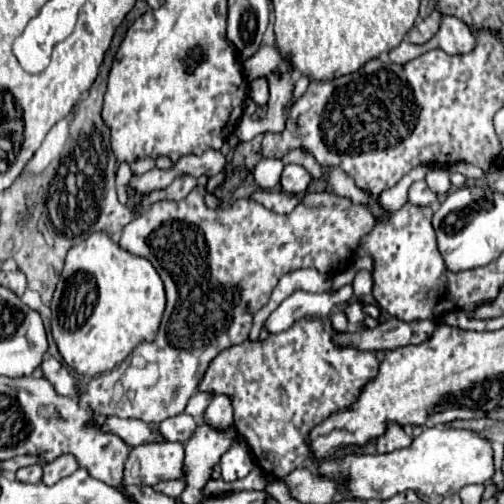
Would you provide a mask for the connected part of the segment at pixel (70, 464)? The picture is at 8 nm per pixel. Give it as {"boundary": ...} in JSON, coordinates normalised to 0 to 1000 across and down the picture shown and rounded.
{"boundary":[[[117,905],[113,913],[105,913],[101,921],[93,921],[89,929],[85,929],[85,956],[93,960],[93,964],[105,964],[105,960],[113,960],[121,948],[129,948],[129,944],[137,944],[137,940],[145,940],[153,933],[153,913],[145,909],[145,905]]]}

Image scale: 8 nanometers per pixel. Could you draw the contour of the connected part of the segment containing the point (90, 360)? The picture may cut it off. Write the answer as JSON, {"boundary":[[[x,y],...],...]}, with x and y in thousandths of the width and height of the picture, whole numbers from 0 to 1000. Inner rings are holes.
{"boundary":[[[188,460],[161,484],[145,488],[133,504],[129,532],[113,560],[101,595],[101,659],[125,718],[165,746],[196,746],[224,734],[240,714],[248,714],[264,690],[280,679],[304,679],[327,615],[327,575],[323,560],[292,512],[268,508],[244,496],[212,464]]]}

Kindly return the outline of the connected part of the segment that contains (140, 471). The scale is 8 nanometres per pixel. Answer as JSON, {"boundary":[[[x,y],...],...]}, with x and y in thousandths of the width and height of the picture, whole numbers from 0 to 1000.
{"boundary":[[[304,877],[260,889],[244,960],[304,964],[319,952],[363,952],[367,893],[359,877]]]}

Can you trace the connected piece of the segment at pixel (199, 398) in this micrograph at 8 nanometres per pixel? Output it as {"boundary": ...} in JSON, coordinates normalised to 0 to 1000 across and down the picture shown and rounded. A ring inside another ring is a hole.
{"boundary":[[[391,774],[391,778],[379,786],[367,817],[379,821],[379,825],[399,841],[399,837],[403,837],[403,817],[407,817],[407,810],[415,806],[415,798],[419,798],[419,782]]]}

